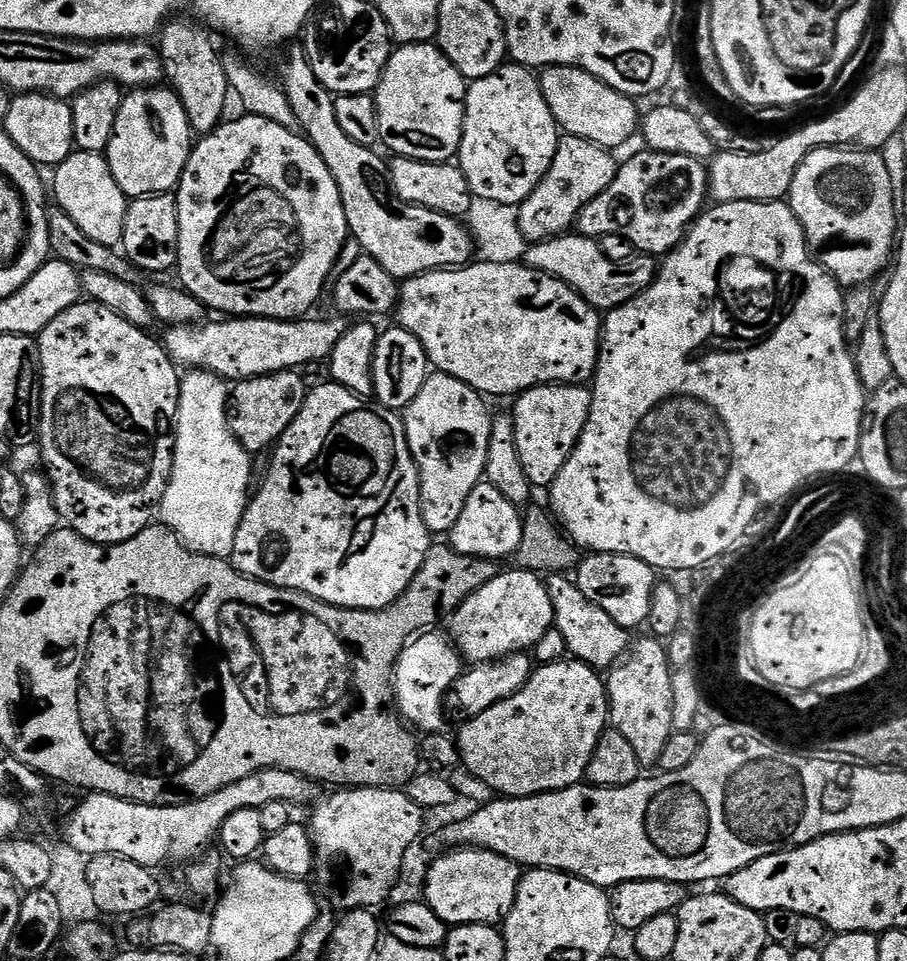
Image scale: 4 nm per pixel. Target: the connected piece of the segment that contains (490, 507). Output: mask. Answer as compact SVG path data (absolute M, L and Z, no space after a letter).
M482 482L472 491L470 498L466 498L466 506L462 506L462 515L458 517L458 522L454 522L450 533L450 547L458 554L500 562L503 561L503 556L515 557L523 533L521 509L502 498L502 494L498 494L498 490L494 490L492 484Z

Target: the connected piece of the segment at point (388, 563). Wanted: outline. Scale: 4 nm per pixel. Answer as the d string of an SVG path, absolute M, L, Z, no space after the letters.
M327 383L320 384L317 388L313 387L309 391L305 398L305 405L302 406L297 418L291 422L289 428L271 449L272 461L268 464L264 485L260 489L257 487L254 495L249 499L248 508L244 511L244 517L238 526L238 534L234 538L234 550L230 562L242 574L272 584L275 588L289 588L295 592L305 592L308 596L313 596L315 600L321 600L339 608L382 610L396 601L406 590L406 586L410 586L414 574L418 574L418 570L424 564L426 554L434 543L433 533L429 532L422 518L420 475L408 449L406 430L399 411L373 406L365 397L355 396L341 384Z

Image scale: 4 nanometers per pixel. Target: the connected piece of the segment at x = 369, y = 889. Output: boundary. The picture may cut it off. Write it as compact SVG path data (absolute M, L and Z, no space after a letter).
M341 787L333 796L328 796L316 808L316 813L312 816L310 831L312 833L312 847L316 850L316 867L314 869L314 888L321 897L328 899L328 904L332 908L337 908L340 914L354 911L356 908L376 910L380 903L392 892L392 887L396 884L396 879L400 876L400 867L404 864L404 855L408 852L408 847L420 836L420 831L424 828L425 809L419 808L410 797L407 791L394 788L345 788Z

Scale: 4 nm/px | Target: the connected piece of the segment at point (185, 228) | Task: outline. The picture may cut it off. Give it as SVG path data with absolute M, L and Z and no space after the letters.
M240 114L237 120L229 119L221 123L219 128L207 133L204 140L193 147L186 170L182 174L178 187L175 189L176 205L178 206L178 273L179 283L185 292L203 302L205 309L212 308L216 314L227 314L232 318L258 316L261 320L298 320L309 315L308 312L320 300L320 295L329 287L336 263L344 252L344 243L349 243L350 233L346 222L346 210L342 206L342 198L338 186L334 182L334 174L322 162L318 150L299 131L278 126L278 122L270 122L261 116Z

